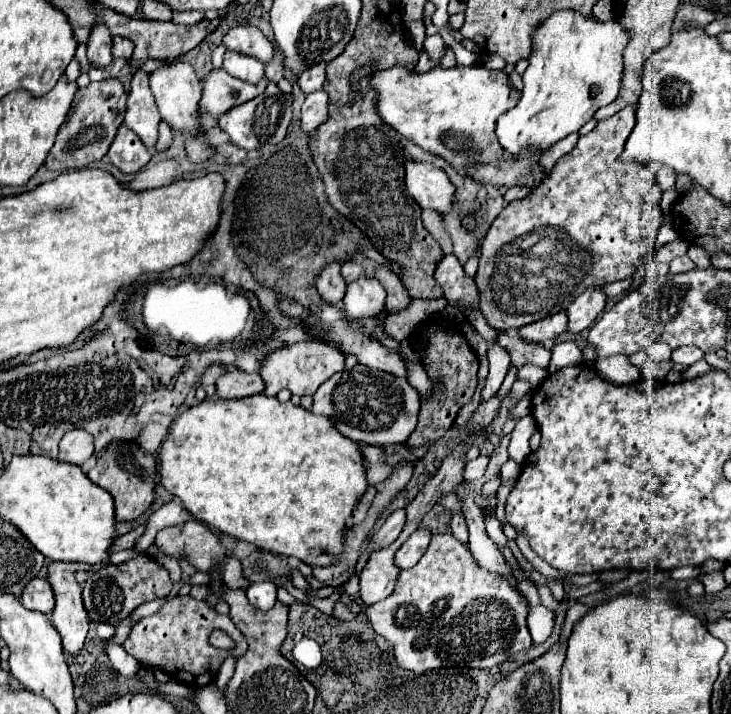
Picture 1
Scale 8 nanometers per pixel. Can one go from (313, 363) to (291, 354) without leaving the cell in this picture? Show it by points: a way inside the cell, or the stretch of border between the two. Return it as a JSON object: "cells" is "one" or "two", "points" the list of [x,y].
{"cells":"one","points":[[301,361]]}

